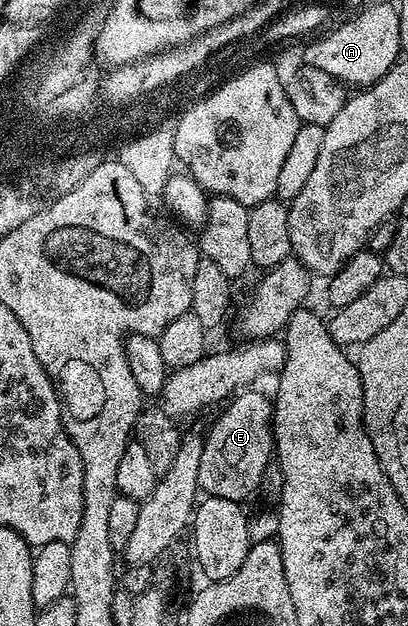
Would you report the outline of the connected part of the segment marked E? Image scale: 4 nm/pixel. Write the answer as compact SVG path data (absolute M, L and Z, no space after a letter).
M248 389L237 394L222 410L222 415L215 421L210 431L205 434L202 451L202 465L199 471L199 488L207 495L223 497L235 503L245 502L254 490L258 491L263 484L265 470L271 466L275 437L272 434L273 402L268 400L256 389Z

